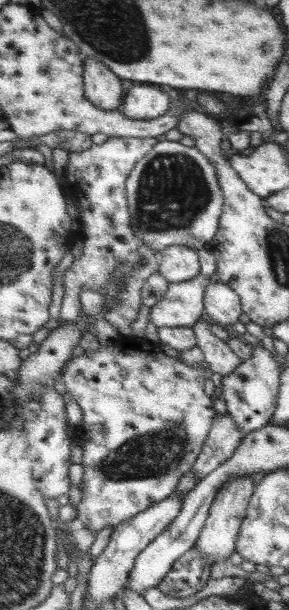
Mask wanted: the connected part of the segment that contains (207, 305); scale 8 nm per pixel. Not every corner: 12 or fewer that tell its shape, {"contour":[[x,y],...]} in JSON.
{"contour":[[209,283],[203,316],[231,325],[241,315],[239,297],[223,283]]}

